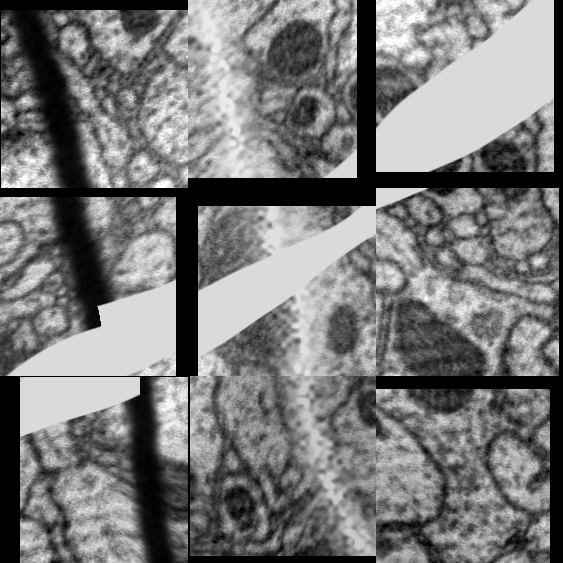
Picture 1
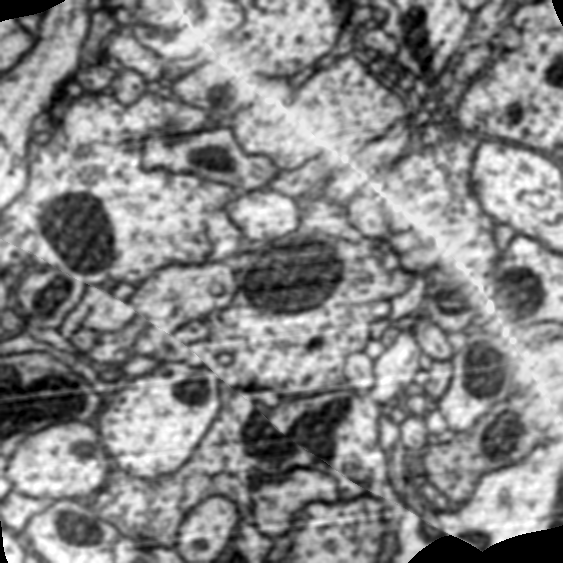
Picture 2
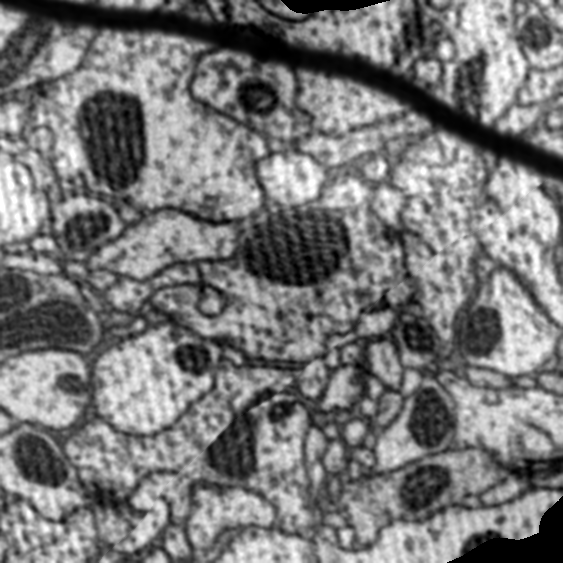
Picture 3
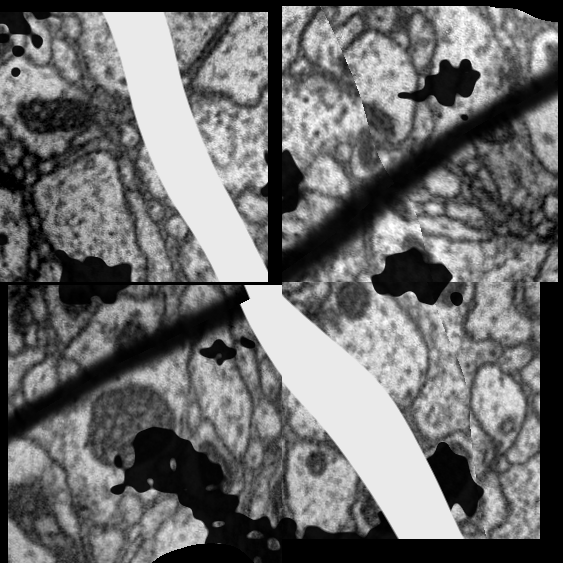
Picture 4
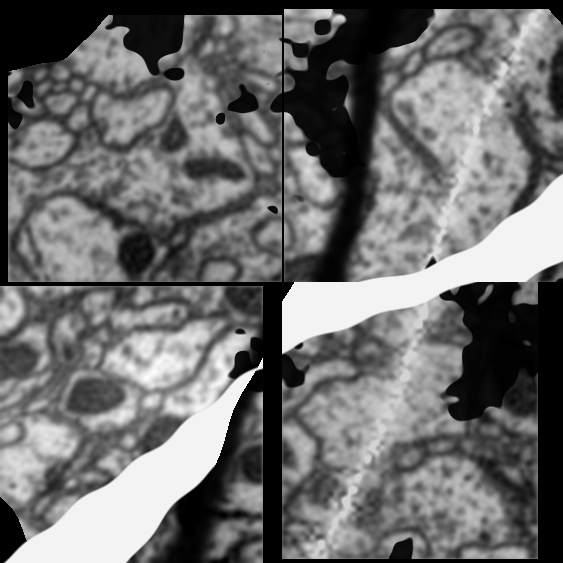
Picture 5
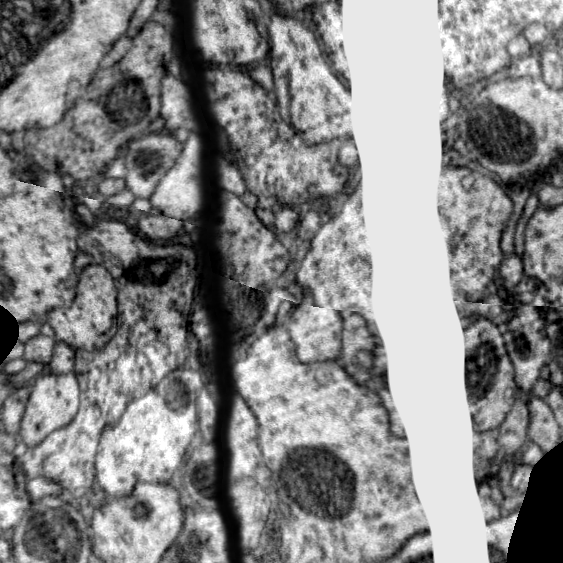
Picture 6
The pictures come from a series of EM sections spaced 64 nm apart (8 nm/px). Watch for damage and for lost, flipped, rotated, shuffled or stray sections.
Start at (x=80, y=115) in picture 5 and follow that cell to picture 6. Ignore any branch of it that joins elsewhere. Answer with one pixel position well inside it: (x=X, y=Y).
(x=63, y=361)

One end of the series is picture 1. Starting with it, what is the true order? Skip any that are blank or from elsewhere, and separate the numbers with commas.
1, 2, 3, 4, 5, 6

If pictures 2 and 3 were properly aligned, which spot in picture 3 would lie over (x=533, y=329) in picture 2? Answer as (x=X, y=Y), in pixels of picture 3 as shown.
(x=482, y=376)

